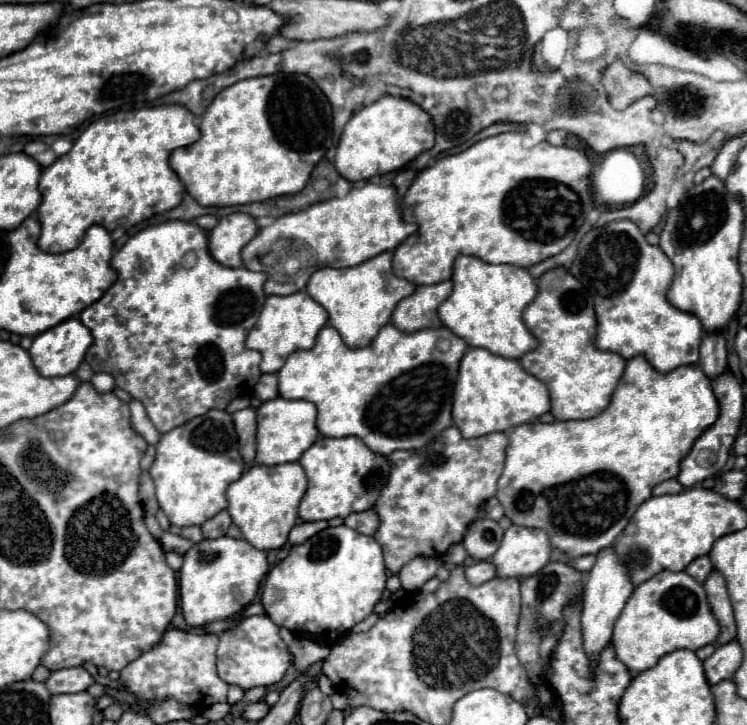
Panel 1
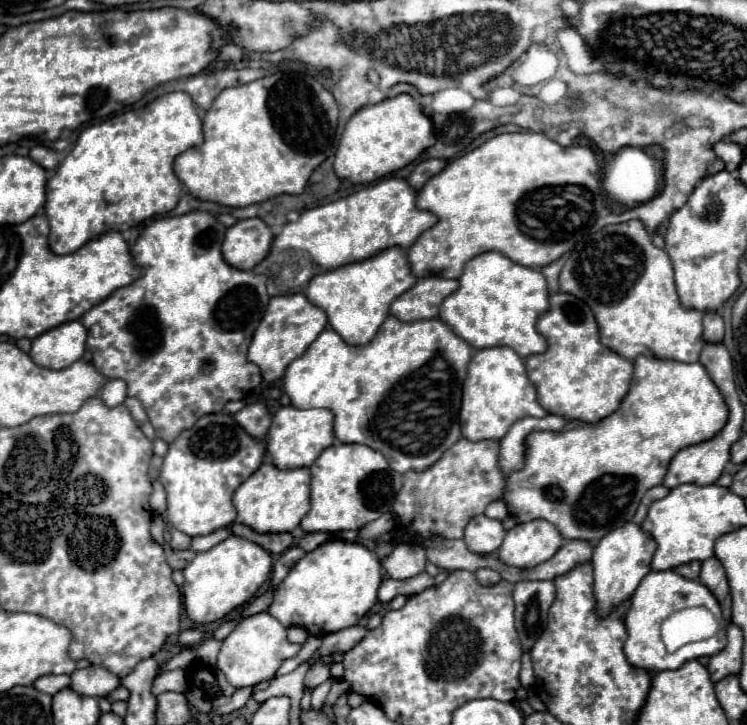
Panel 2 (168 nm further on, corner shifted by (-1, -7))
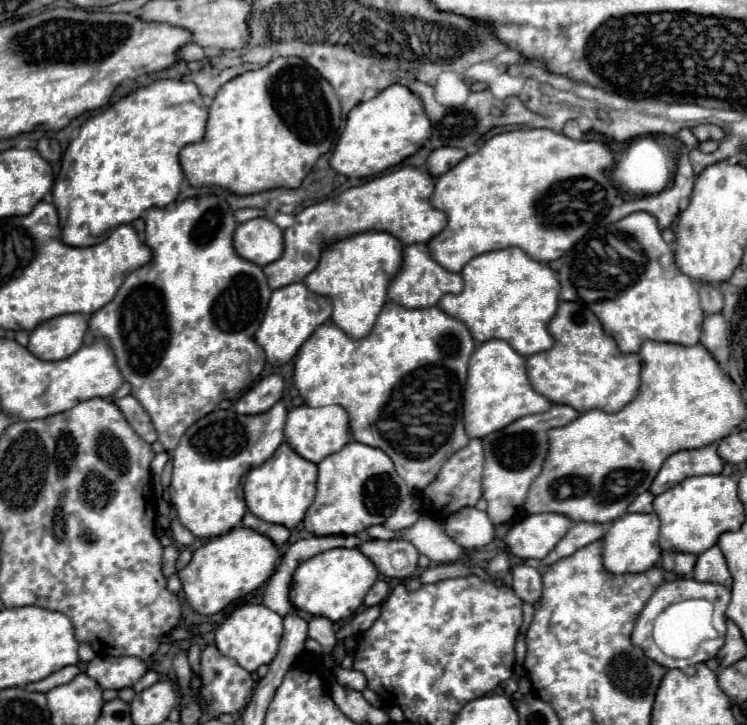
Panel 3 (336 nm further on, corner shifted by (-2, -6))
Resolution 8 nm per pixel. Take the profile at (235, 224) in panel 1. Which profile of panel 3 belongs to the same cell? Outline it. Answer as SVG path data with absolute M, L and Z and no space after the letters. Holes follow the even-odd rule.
M253 218L239 224L233 242L239 256L259 266L267 266L283 254L283 230L269 218Z

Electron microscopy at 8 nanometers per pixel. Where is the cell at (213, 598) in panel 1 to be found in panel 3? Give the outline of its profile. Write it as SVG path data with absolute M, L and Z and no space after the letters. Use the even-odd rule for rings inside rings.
M237 526L231 532L209 540L205 546L193 552L193 560L177 572L179 580L183 582L183 592L187 602L199 614L217 614L227 604L237 598L243 598L255 592L261 584L265 584L271 574L275 572L275 564L279 558L279 550L271 538L245 528Z

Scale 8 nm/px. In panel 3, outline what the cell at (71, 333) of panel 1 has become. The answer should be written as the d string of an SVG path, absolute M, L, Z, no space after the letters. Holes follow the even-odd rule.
M61 314L41 322L29 334L29 352L41 360L63 360L83 346L87 320L83 314Z

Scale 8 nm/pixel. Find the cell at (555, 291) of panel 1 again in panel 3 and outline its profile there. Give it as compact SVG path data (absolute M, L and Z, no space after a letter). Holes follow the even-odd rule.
M561 302L555 318L549 322L549 332L555 338L553 348L527 358L529 382L535 392L541 392L553 404L569 404L577 412L597 408L607 414L619 412L635 398L641 356L619 352L615 340L603 332L601 322L585 304Z

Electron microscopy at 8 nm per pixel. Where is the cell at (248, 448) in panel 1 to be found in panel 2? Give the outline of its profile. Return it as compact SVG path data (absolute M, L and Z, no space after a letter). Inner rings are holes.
M252 403L246 405L242 411L238 411L234 415L234 419L238 421L238 425L254 439L264 439L268 425L270 425L270 413L264 407L264 403Z

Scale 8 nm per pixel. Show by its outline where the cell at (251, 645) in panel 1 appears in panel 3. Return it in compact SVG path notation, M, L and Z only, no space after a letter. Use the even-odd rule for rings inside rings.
M243 604L217 626L215 644L221 650L221 654L235 658L237 664L241 664L247 672L255 672L259 666L269 664L273 660L279 648L281 634L283 634L283 618L277 612L269 610L263 604Z

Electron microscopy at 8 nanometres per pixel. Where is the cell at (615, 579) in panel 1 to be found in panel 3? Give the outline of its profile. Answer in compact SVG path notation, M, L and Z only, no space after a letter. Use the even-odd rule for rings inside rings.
M655 512L625 514L625 516L617 518L603 538L603 542L605 542L605 548L603 548L605 568L613 574L649 570L651 566L655 566L661 560L661 548L659 548L657 538L659 538L659 518Z

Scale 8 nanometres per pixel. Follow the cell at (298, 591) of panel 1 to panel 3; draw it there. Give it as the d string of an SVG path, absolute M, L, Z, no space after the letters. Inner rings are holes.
M331 548L297 566L289 598L299 610L307 614L325 616L333 622L339 622L355 614L377 576L379 572L375 564L357 548Z

